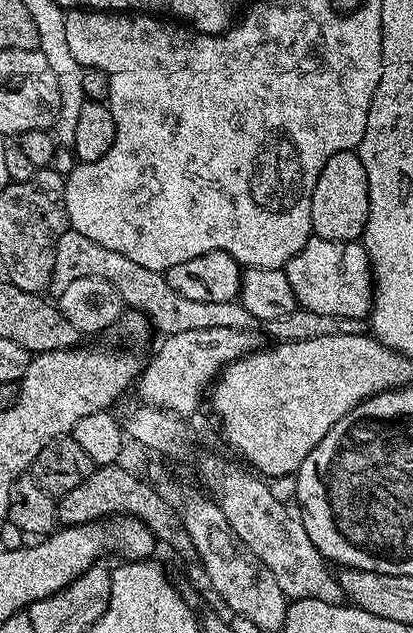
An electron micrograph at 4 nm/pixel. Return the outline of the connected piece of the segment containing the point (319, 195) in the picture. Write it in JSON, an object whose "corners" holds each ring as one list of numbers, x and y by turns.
{"corners":[[358,151,335,152,321,170,311,199,311,230,321,240,358,241,369,218,369,178]]}

